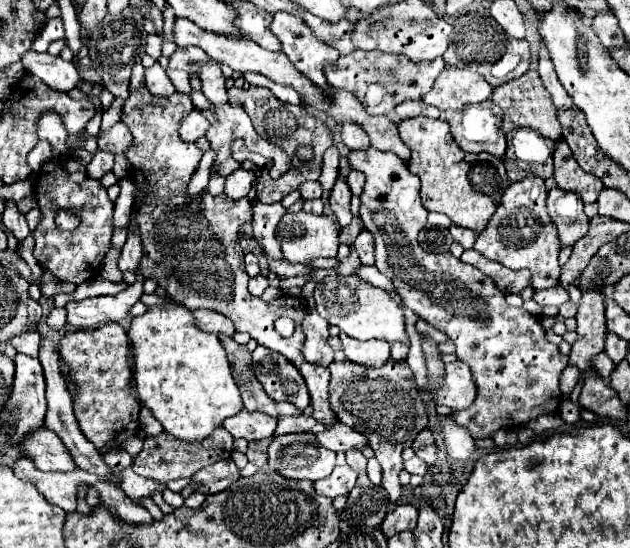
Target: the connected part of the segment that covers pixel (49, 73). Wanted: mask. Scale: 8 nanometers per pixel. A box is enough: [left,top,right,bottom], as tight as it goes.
[22,50,78,92]

